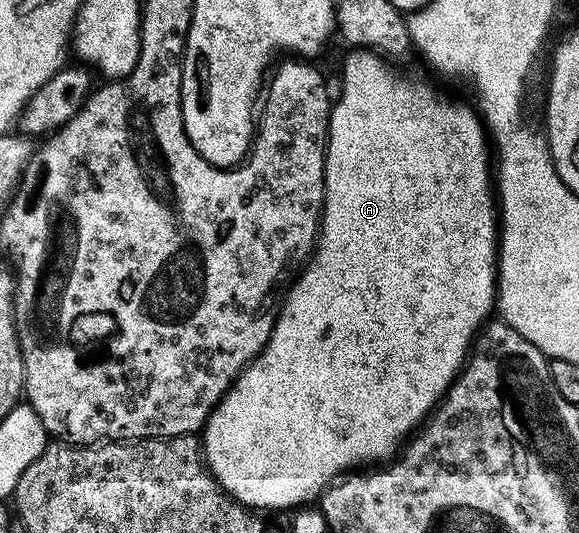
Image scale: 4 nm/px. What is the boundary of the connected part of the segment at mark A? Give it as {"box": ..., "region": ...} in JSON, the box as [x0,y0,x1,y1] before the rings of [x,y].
{"box":[201,47,499,511],"region":[[[359,47],[343,61],[343,90],[339,97],[334,98],[331,107],[331,120],[327,127],[327,144],[325,156],[327,162],[323,168],[323,211],[319,223],[319,236],[315,248],[306,265],[294,278],[293,284],[286,290],[281,304],[275,314],[275,326],[265,343],[265,347],[256,357],[240,371],[238,379],[231,385],[231,389],[221,398],[215,410],[209,415],[206,425],[201,430],[201,444],[203,456],[212,477],[227,494],[236,501],[246,505],[248,509],[264,511],[263,509],[291,509],[306,506],[320,496],[328,485],[332,484],[340,475],[346,475],[360,467],[375,467],[380,463],[387,463],[400,452],[401,446],[418,430],[419,426],[435,412],[436,405],[443,400],[456,377],[463,372],[463,366],[467,364],[467,358],[471,352],[472,344],[485,322],[492,316],[497,305],[497,258],[499,256],[499,218],[497,216],[497,193],[493,188],[493,153],[489,148],[489,134],[476,110],[470,104],[462,105],[459,101],[442,101],[429,86],[423,81],[399,81],[399,77],[393,70],[387,69],[388,62],[380,54]]]}

